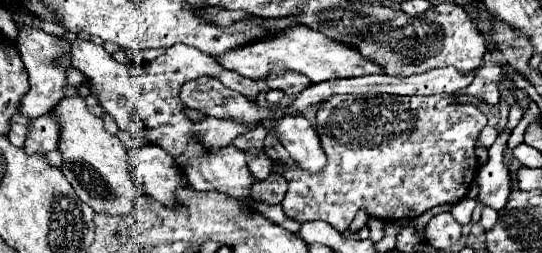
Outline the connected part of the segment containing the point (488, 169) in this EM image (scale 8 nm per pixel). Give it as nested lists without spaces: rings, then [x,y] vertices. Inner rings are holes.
[[[499,133],[497,141],[489,147],[489,161],[479,169],[477,173],[477,185],[479,185],[479,195],[477,201],[493,207],[493,209],[503,209],[509,193],[511,193],[511,181],[509,181],[509,171],[503,165],[503,151],[507,145],[509,135]]]

